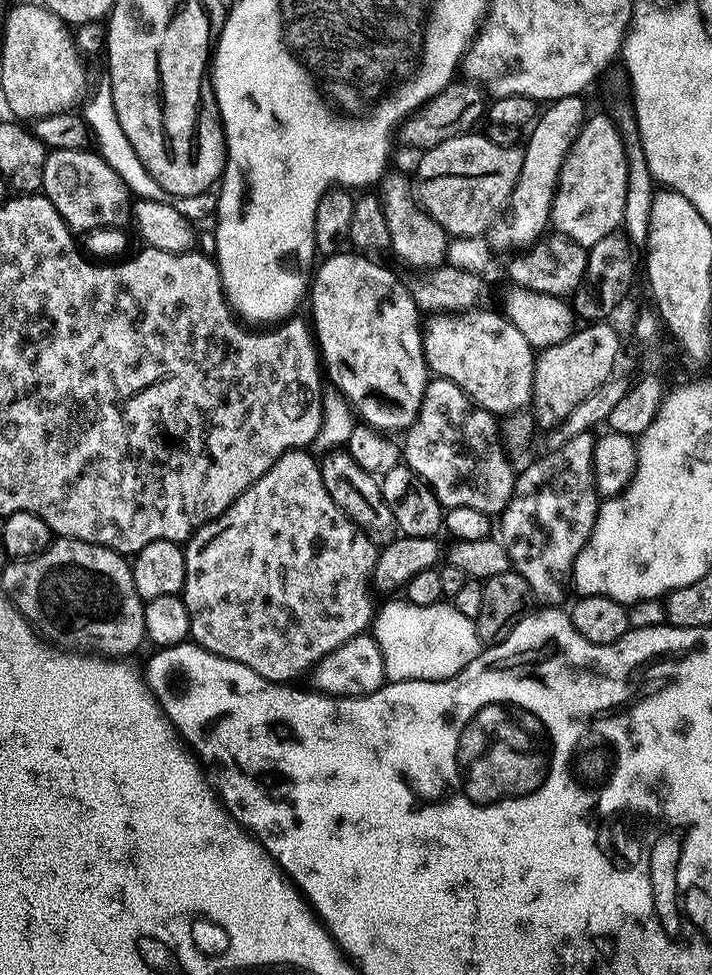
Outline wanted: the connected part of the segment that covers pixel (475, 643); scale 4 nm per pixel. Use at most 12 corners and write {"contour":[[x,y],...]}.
{"contour":[[448,602],[375,613],[384,674],[451,680],[482,651]]}

